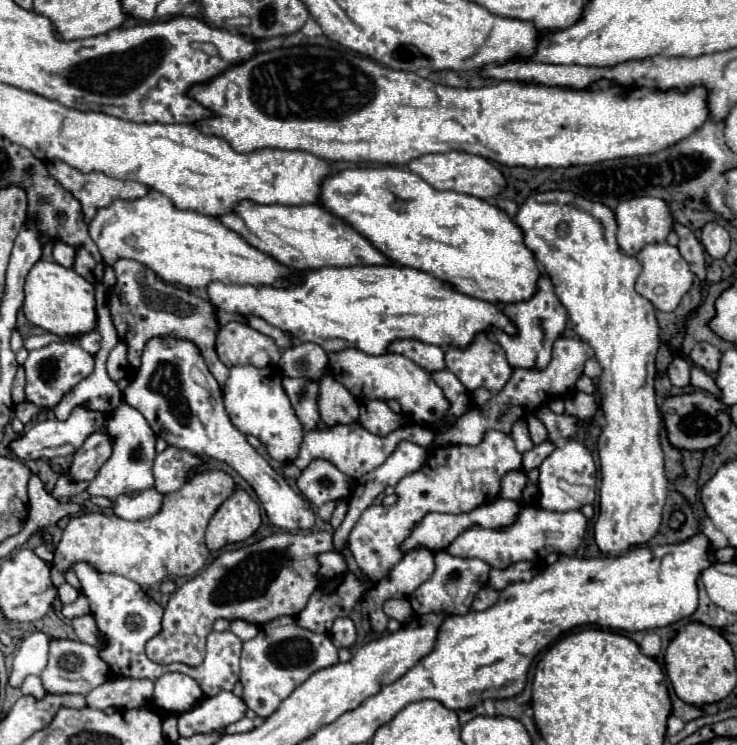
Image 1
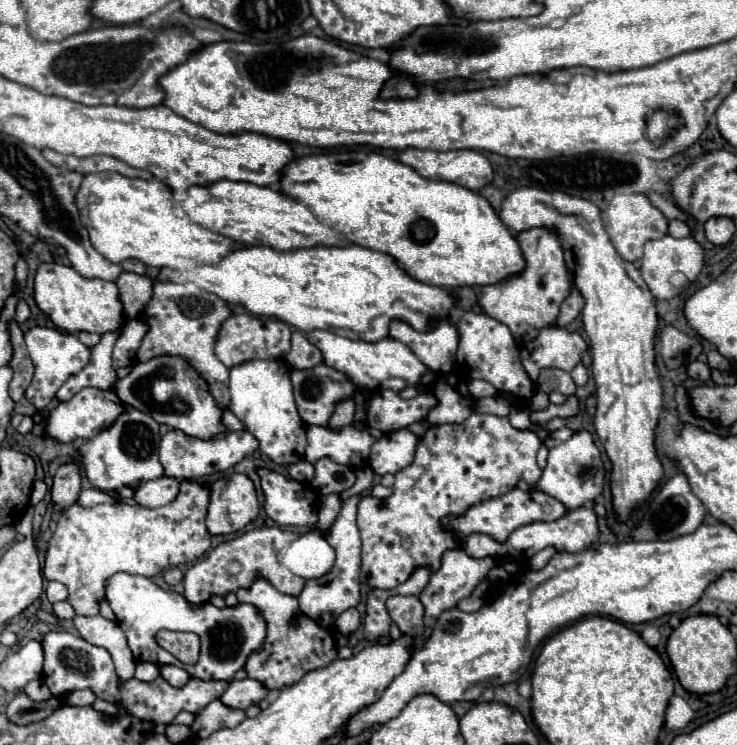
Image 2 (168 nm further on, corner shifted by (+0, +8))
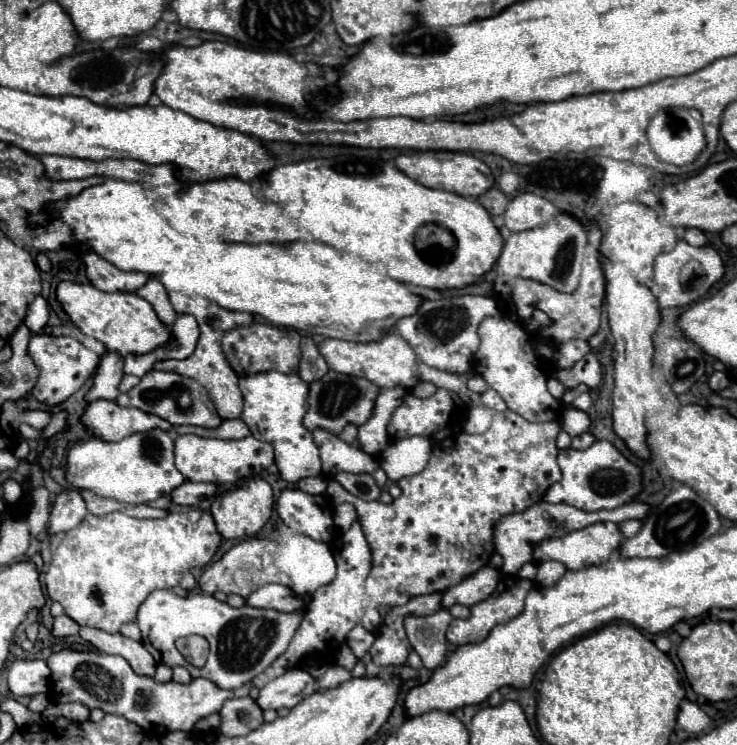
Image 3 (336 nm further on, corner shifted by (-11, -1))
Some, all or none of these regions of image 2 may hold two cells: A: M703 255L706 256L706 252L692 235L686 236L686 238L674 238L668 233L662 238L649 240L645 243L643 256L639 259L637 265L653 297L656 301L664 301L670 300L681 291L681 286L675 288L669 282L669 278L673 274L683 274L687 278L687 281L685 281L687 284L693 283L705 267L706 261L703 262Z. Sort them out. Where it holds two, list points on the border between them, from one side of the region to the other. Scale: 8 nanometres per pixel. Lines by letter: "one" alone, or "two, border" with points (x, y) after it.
A: one

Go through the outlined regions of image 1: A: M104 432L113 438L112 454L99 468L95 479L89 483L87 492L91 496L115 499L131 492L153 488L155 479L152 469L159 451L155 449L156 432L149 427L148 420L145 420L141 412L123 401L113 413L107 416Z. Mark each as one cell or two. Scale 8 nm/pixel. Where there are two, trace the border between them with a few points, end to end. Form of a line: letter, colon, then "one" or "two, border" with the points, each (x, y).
A: one

